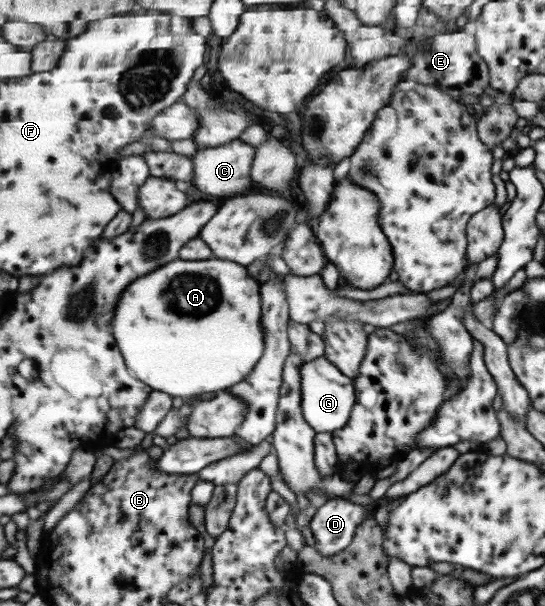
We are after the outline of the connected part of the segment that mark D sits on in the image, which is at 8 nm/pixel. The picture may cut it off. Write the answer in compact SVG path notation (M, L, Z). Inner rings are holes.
M333 497L322 505L308 524L315 538L315 550L322 558L330 558L353 545L358 526L373 518L373 510L350 502L342 497Z

